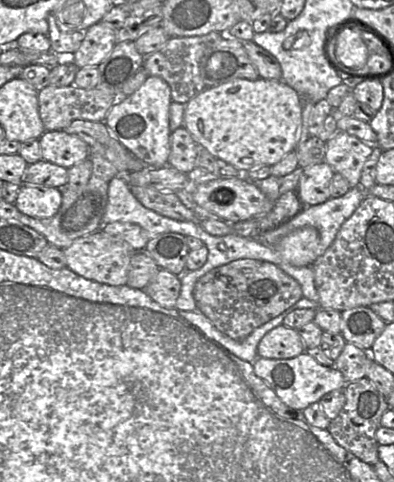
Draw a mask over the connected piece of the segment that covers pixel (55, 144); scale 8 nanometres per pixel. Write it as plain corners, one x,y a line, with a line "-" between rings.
64,130
45,131
39,138
39,144
42,160
66,169
88,159
90,155
87,143

